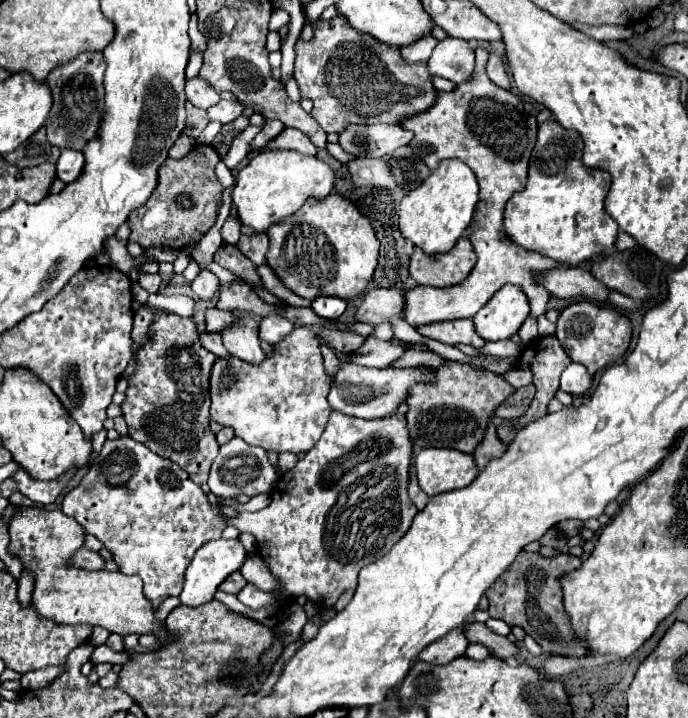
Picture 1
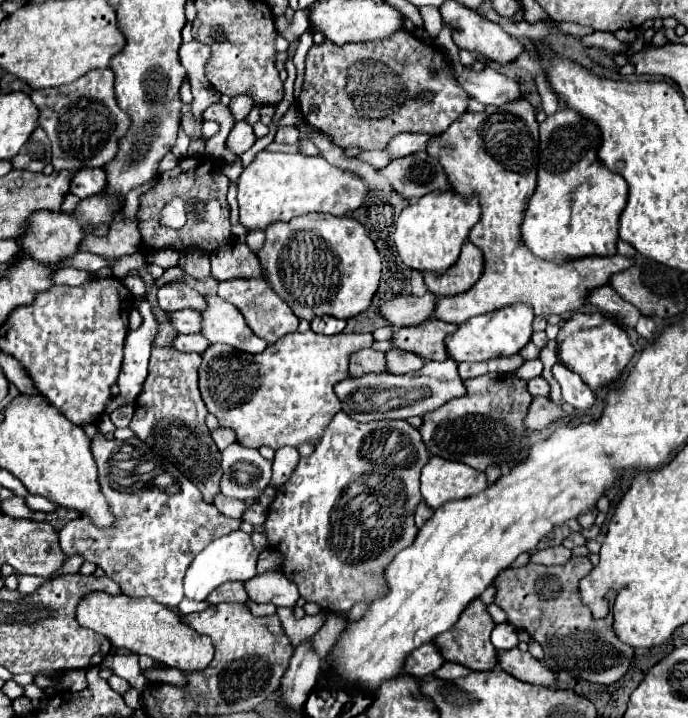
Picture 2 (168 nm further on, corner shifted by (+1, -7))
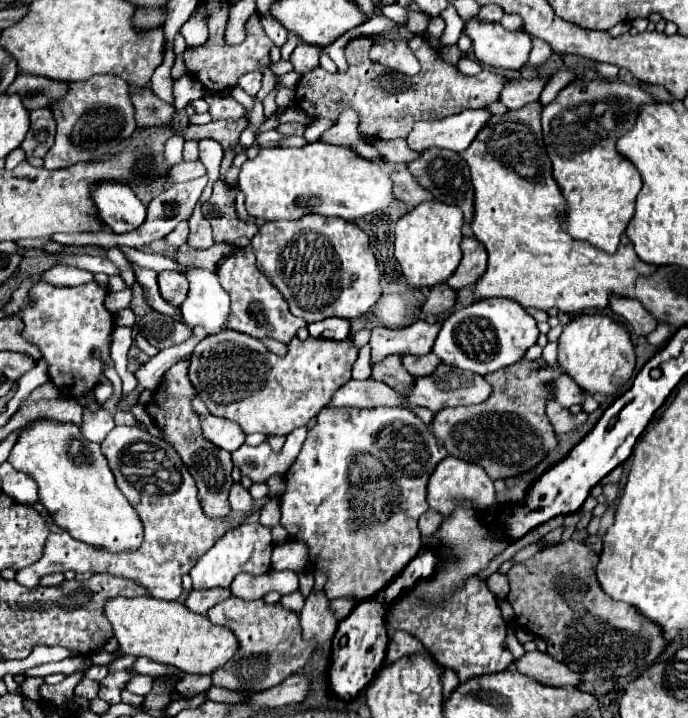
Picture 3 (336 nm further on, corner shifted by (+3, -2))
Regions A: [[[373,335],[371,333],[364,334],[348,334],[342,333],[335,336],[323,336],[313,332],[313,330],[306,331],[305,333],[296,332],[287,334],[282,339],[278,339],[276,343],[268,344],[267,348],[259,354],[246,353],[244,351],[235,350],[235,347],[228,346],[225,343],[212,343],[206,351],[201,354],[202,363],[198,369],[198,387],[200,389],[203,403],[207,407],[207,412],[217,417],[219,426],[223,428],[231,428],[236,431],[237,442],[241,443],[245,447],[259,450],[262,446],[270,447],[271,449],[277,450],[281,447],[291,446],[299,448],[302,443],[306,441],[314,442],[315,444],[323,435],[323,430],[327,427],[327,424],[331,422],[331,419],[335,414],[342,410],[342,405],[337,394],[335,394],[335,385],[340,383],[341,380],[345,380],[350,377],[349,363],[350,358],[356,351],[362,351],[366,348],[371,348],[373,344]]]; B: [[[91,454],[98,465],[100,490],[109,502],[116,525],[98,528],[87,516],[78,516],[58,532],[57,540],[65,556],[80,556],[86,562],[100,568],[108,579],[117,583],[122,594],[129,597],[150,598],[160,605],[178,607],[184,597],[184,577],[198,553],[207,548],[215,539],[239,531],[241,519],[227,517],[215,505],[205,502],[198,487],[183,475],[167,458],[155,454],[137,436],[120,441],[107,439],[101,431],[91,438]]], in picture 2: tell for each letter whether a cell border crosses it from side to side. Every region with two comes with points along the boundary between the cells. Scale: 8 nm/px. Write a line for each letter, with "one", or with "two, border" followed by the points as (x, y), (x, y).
A: one
B: one

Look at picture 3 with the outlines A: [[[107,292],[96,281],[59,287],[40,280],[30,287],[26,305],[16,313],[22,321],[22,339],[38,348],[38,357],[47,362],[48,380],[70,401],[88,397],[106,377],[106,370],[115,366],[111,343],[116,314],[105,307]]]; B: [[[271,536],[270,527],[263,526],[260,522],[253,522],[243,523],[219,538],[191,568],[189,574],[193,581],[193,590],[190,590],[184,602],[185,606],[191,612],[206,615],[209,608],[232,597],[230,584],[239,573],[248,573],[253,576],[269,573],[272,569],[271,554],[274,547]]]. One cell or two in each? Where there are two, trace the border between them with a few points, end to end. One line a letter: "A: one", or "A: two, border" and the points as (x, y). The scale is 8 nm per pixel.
A: one
B: two, border (229, 587), (219, 585), (200, 590), (193, 589)

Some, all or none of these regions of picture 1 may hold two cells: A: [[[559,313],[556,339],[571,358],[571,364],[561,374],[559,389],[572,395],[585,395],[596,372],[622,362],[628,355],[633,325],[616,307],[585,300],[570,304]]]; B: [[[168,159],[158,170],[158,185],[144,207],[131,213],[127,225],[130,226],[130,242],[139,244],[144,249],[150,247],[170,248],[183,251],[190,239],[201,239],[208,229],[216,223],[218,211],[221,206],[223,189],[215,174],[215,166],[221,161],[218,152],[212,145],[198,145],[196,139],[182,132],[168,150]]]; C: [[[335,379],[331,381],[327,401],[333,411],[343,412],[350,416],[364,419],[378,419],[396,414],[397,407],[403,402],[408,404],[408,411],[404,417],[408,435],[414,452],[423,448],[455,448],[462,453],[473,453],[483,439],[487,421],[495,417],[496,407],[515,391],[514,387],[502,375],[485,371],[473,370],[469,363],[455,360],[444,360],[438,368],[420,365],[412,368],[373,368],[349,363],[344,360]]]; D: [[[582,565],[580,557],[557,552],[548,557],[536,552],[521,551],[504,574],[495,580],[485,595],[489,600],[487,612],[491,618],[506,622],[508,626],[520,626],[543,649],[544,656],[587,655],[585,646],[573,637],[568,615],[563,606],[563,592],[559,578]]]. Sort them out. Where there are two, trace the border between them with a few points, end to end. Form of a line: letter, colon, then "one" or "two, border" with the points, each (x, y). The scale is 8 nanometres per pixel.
A: two, border (571, 363), (580, 363), (592, 375)
B: two, border (197, 145), (182, 157), (177, 159), (169, 158)
C: two, border (431, 368), (433, 380), (430, 382), (416, 382), (408, 391), (405, 401)
D: one

